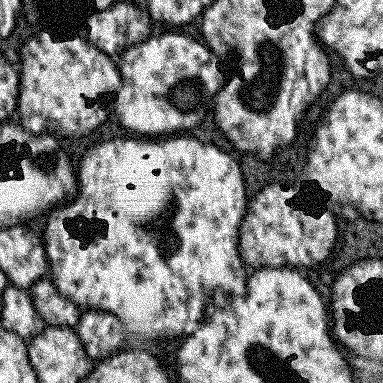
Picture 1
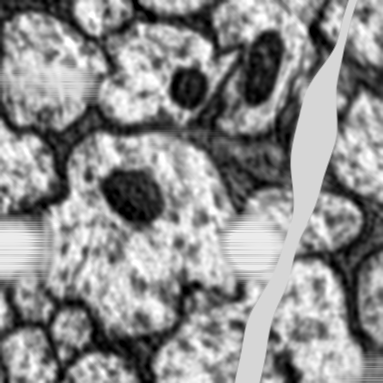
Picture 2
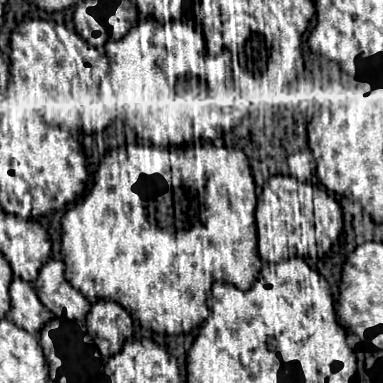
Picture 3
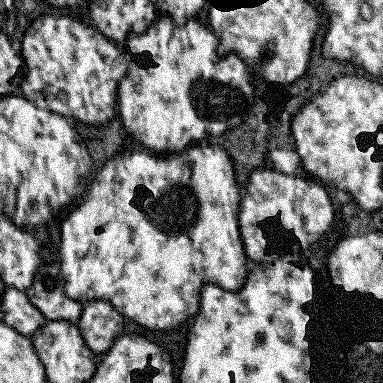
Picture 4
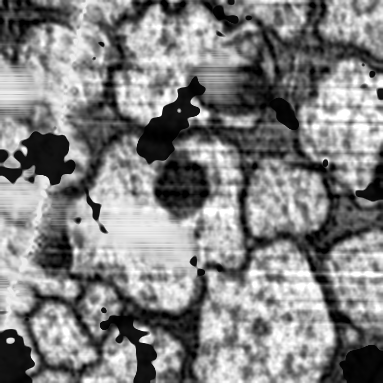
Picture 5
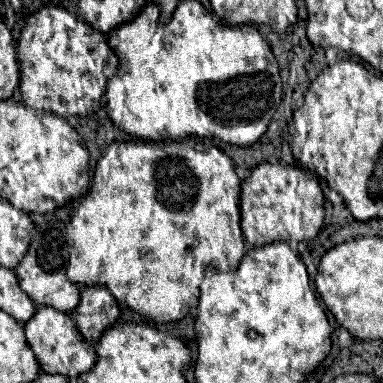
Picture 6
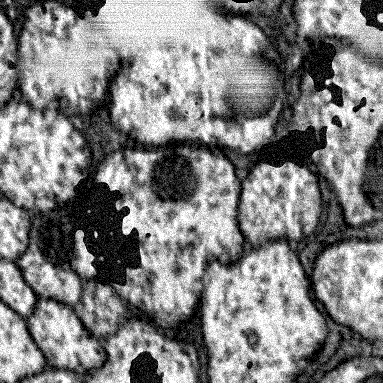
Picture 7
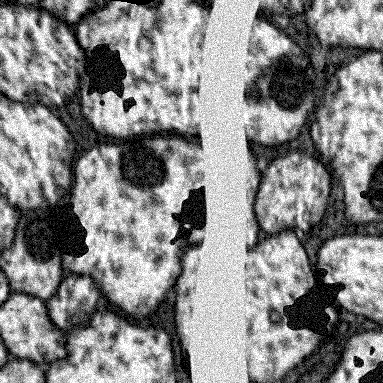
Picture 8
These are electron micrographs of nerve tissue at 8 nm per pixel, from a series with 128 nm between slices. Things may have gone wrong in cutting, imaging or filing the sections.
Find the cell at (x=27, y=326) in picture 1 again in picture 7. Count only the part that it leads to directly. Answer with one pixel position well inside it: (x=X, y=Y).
(x=12, y=287)

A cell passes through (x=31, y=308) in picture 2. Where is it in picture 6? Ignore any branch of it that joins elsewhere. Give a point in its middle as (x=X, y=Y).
(x=42, y=274)

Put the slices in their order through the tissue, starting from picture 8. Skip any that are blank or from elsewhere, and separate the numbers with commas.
8, 7, 6, 5, 4, 3, 2, 1

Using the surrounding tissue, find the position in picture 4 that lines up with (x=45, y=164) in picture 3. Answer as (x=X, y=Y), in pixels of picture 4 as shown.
(x=39, y=150)

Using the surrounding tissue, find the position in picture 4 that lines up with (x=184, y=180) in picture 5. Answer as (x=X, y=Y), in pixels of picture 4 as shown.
(x=180, y=198)

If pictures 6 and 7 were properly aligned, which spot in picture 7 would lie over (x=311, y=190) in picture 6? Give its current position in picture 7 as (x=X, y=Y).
(x=310, y=191)

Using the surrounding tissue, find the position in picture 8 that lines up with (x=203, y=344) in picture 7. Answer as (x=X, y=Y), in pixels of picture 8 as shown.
(x=173, y=333)

